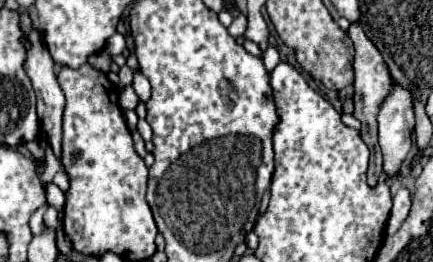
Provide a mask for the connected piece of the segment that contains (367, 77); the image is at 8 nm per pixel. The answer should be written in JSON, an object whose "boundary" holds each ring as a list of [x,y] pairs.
{"boundary":[[[350,23],[348,35],[354,41],[354,49],[356,49],[356,55],[354,55],[354,73],[356,73],[356,79],[354,79],[354,113],[352,115],[362,123],[360,135],[362,135],[362,141],[370,147],[370,153],[372,153],[370,167],[368,167],[368,183],[370,183],[370,187],[376,187],[378,177],[382,173],[382,155],[380,155],[380,147],[378,147],[376,113],[378,113],[378,107],[382,105],[384,97],[390,91],[392,77],[388,77],[388,65],[384,65],[384,59],[380,57],[380,51],[376,49],[376,45],[372,45],[372,41],[368,41],[360,23]]]}

